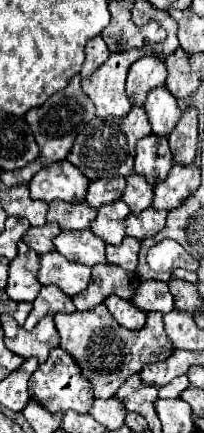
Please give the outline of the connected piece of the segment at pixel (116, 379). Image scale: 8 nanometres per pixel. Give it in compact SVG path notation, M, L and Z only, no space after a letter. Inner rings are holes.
M104 303L88 311L58 313L54 315L54 323L62 339L60 347L66 349L78 361L82 373L94 387L94 397L100 397L100 399L114 397L116 391L122 387L122 383L130 375L140 373L144 365L168 359L170 353L174 351L162 325L162 313L148 313L148 321L140 331L124 329L110 315Z

